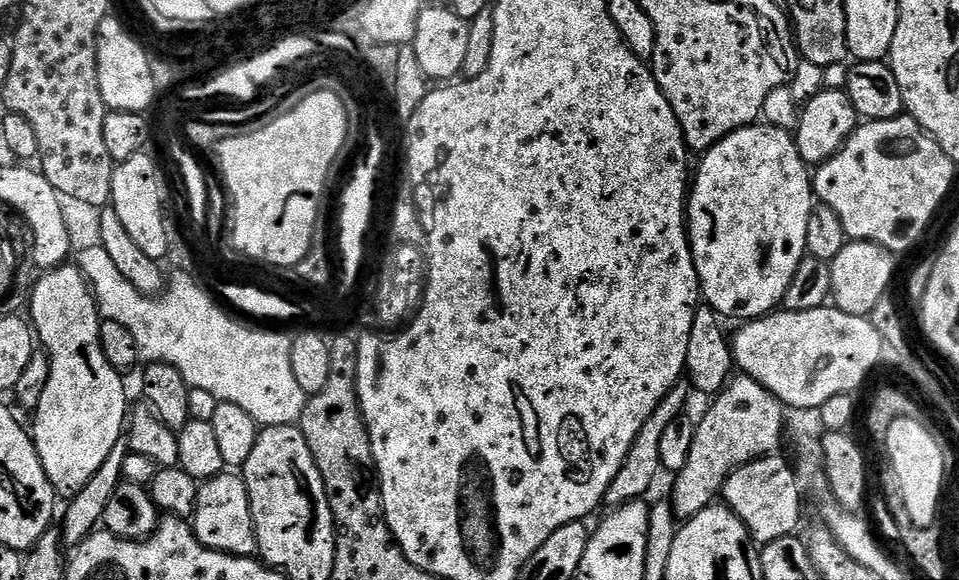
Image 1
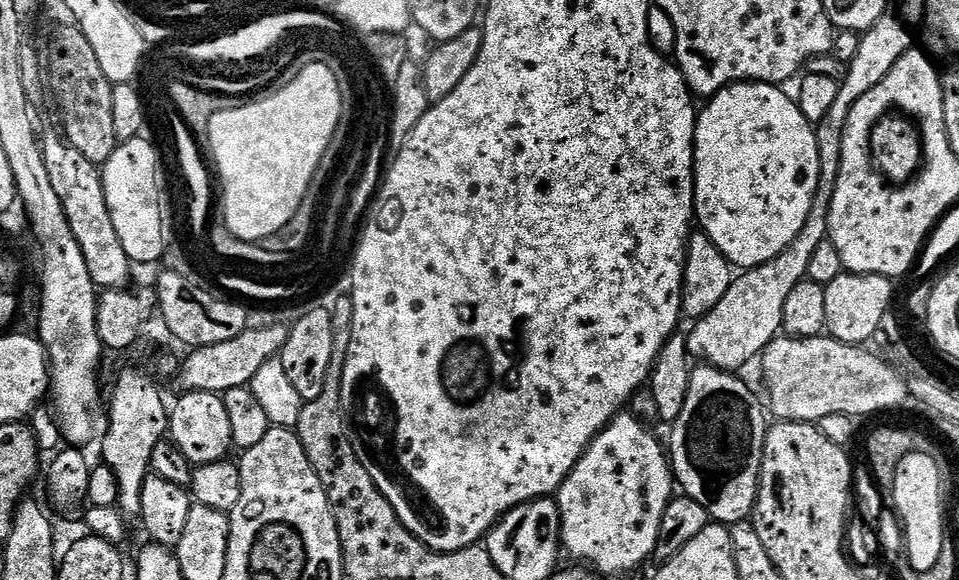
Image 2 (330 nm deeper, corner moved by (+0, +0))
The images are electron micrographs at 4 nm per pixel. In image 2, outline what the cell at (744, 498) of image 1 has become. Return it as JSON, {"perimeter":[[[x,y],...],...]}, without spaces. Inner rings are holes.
{"perimeter":[[[693,367],[682,414],[670,428],[670,463],[675,483],[684,487],[683,495],[706,509],[709,518],[725,526],[748,520],[756,507],[762,454],[770,427],[762,400],[760,405],[747,382],[738,377],[721,368]]]}

